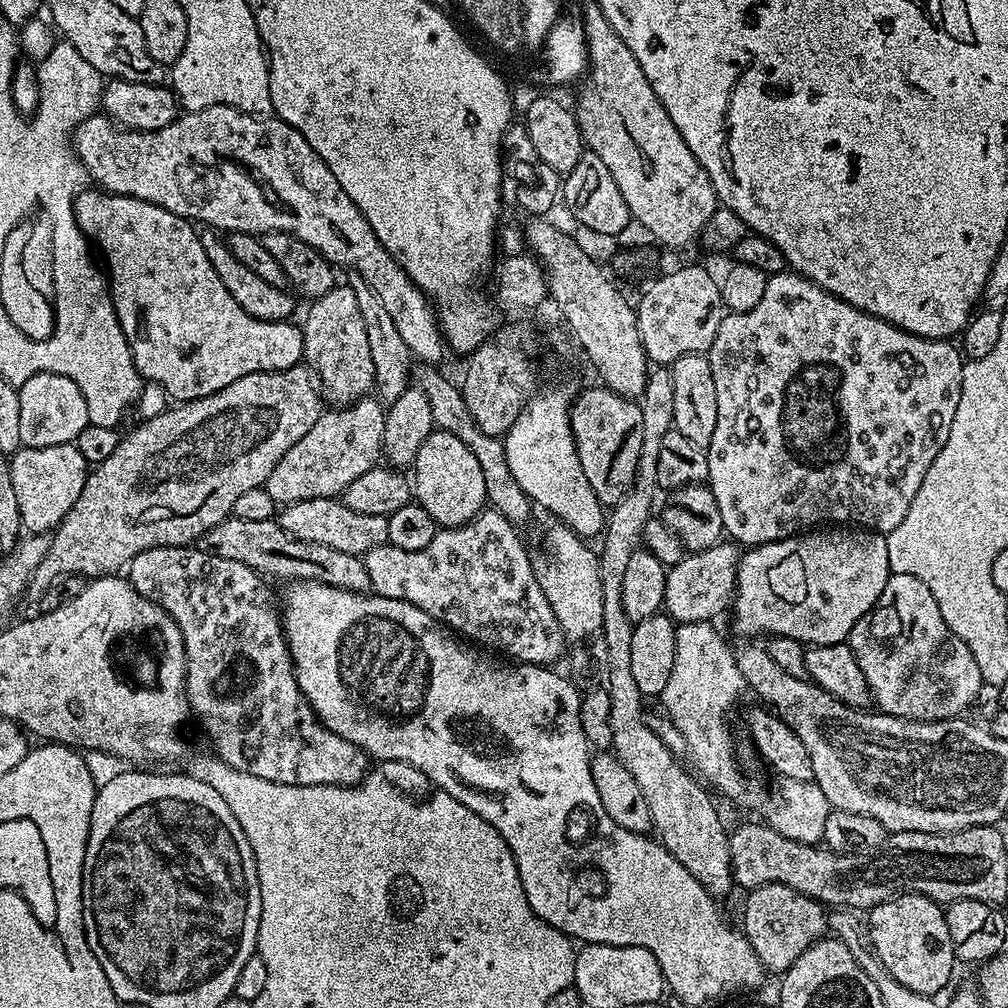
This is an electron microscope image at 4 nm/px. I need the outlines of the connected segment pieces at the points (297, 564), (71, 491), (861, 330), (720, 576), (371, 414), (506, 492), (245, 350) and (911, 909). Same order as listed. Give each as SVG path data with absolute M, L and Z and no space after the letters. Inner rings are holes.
M231 515L218 522L218 526L206 530L206 534L200 536L198 547L206 554L218 554L218 558L230 558L230 562L242 562L242 566L250 566L265 578L274 576L283 582L313 580L342 590L363 593L367 593L372 586L370 574L366 574L361 557L342 554L342 550L334 550L334 546L302 542L291 536L275 519L254 522Z
M75 443L41 448L21 447L9 459L11 481L17 495L21 525L32 534L48 534L59 528L70 514L70 506L78 502L78 494L86 486L90 466Z
M791 270L769 276L766 291L762 293L762 302L758 302L754 310L728 312L706 353L710 371L714 373L714 390L718 394L718 423L714 426L714 438L710 438L706 449L706 484L712 489L714 501L718 502L724 532L728 536L732 535L729 537L740 546L787 540L789 536L803 534L827 524L859 526L864 530L885 534L892 532L894 526L906 518L906 510L910 510L910 502L914 502L914 494L918 494L918 486L922 486L922 478L926 478L930 462L934 462L934 458L938 458L938 450L946 446L946 438L954 422L954 410L958 410L958 398L962 394L962 370L966 360L961 349L952 344L955 343L951 339L931 340L915 336L882 318L866 314L850 306L850 302L822 290L813 280Z
M719 542L701 552L688 552L678 563L667 569L663 611L677 625L715 621L729 611L736 595L736 575L740 565L741 549L732 542Z
M365 398L321 414L318 422L310 426L306 438L294 442L294 446L286 450L282 462L274 466L266 485L270 498L274 498L276 505L283 506L343 494L354 478L362 478L366 470L377 467L379 460L376 459L381 459L384 446L385 411L379 399Z
M427 362L421 363L414 372L414 384L426 394L430 401L430 412L434 414L434 425L441 432L454 434L454 438L462 438L470 446L474 458L478 458L478 466L482 466L482 478L486 481L486 494L488 495L488 504L495 511L502 513L507 520L511 520L517 526L523 526L534 513L534 505L528 496L518 486L517 479L510 472L510 462L506 462L506 450L504 441L501 437L486 434L470 414L466 406L461 385L452 380L447 380L440 373L439 367L433 366ZM421 367L421 368L420 368Z
M92 186L77 191L74 199L76 201L73 202L71 211L74 213L75 227L79 228L85 237L92 239L93 236L100 243L101 250L104 251L105 261L103 260L103 263L106 265L106 276L110 281L114 310L118 314L122 334L126 334L126 342L132 351L134 366L140 371L145 381L152 383L153 380L158 387L165 388L173 396L173 401L198 400L201 396L209 396L230 386L230 382L238 382L238 378L242 378L246 374L286 370L304 360L304 333L297 325L295 328L288 320L259 320L246 314L246 310L242 310L242 306L238 306L238 302L234 302L230 290L226 290L226 286L222 286L222 278L218 278L214 266L210 266L210 258L206 258L206 250L202 250L200 232L192 229L195 228L193 221L184 220L178 214L170 214L170 210L162 210L162 206L154 206L154 202L144 202L142 198L133 196L105 194Z
M909 892L893 896L891 900L884 900L879 906L871 909L866 916L868 938L872 941L872 950L882 966L894 974L906 990L914 990L923 996L935 997L952 980L952 967L958 964L954 954L954 946L950 942L950 930L946 926L945 909L935 900L920 896L917 892Z

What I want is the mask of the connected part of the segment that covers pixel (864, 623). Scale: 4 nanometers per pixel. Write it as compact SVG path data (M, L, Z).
M894 572L889 575L886 590L882 590L878 602L872 609L862 618L858 618L858 622L848 636L846 643L852 648L854 658L857 659L857 664L861 668L862 674L865 675L871 699L874 704L877 704L875 707L881 713L890 716L901 716L904 720L950 720L967 713L964 711L979 698L980 688L985 687L982 674L978 670L978 662L974 662L974 654L970 654L970 646L966 646L966 642L962 642L962 638L958 638L958 634L954 634L954 630L950 630L950 626L946 626L946 618L942 618L942 610L938 610L938 602L934 602L934 594L930 594L930 586L926 586L926 582L918 582L918 578L914 578L910 574Z

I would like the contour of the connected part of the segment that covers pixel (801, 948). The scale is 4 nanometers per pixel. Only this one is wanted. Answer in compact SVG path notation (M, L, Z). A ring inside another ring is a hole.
M763 884L757 888L751 889L744 900L744 924L742 931L744 937L750 942L754 954L758 954L758 962L763 966L765 973L783 974L806 954L810 945L815 944L817 940L825 935L828 928L828 917L826 915L825 905L819 900L811 900L806 894L794 890L785 884Z

